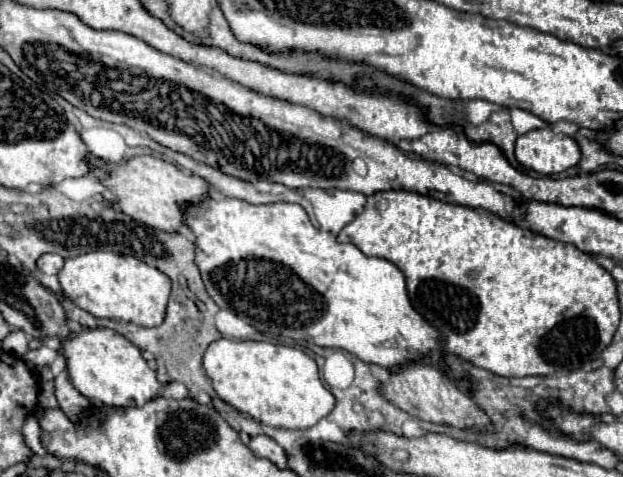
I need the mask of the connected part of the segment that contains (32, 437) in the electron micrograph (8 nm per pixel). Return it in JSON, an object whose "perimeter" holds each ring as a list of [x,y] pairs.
{"perimeter":[[[30,416],[26,420],[26,426],[22,428],[22,434],[24,434],[26,444],[32,448],[34,454],[38,454],[38,456],[46,456],[48,454],[46,448],[42,446],[42,442],[40,442],[40,426],[38,426],[38,420],[34,416]]]}

